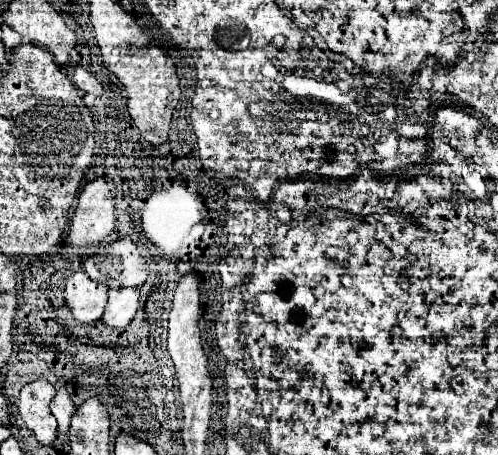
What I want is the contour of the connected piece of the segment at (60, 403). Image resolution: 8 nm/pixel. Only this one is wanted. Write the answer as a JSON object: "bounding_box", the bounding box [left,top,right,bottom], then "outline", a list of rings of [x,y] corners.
{"bounding_box":[52,389,74,439],"outline":[[[60,389],[52,401],[52,413],[58,421],[58,437],[66,439],[66,433],[70,429],[70,417],[74,415],[74,403],[68,397],[68,393],[64,389]]]}

